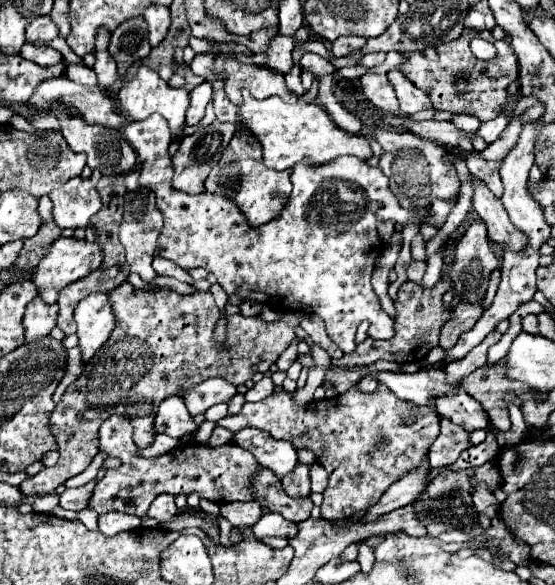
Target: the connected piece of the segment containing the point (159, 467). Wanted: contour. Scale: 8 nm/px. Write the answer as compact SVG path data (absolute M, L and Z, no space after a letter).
M117 414L107 418L107 422L103 422L99 430L99 450L105 452L107 456L119 458L121 466L115 470L107 470L105 476L95 484L93 496L89 500L89 506L95 512L119 510L125 514L145 516L149 504L159 494L173 494L173 496L199 494L201 498L213 500L217 504L255 500L251 482L261 466L249 450L243 450L237 444L223 444L213 448L213 446L189 442L177 446L177 450L171 450L165 456L143 458L137 454L139 448L135 446L133 432L135 430L131 430L131 422Z

